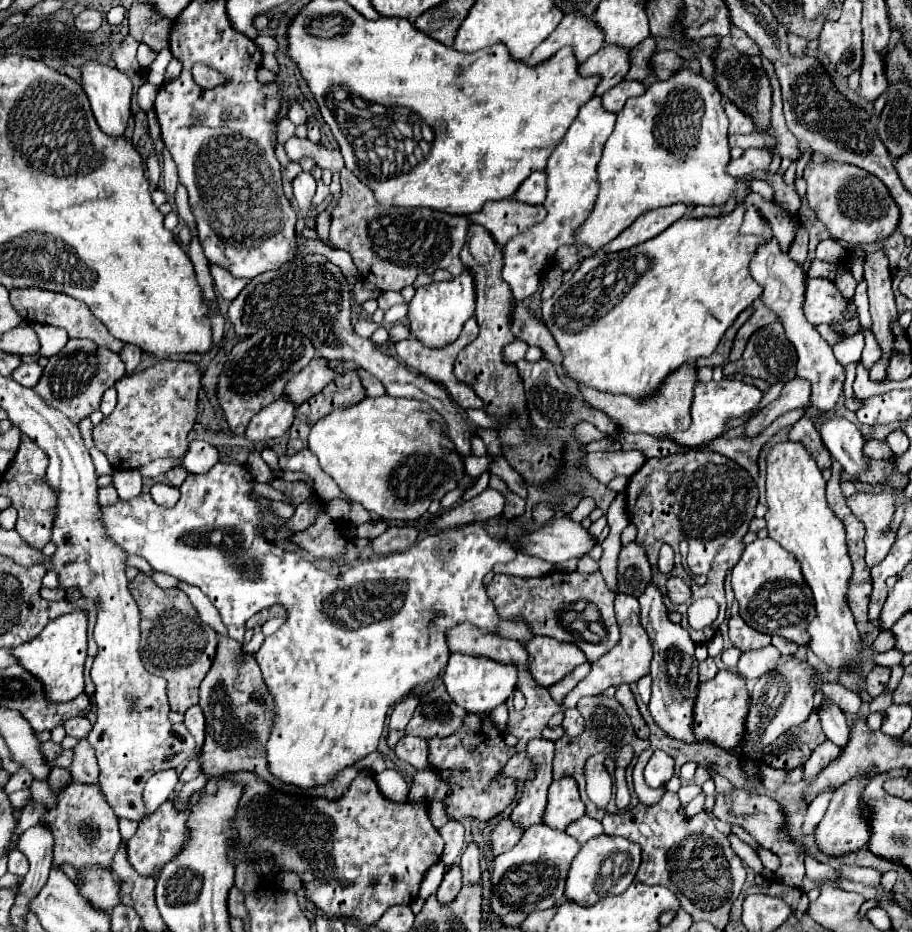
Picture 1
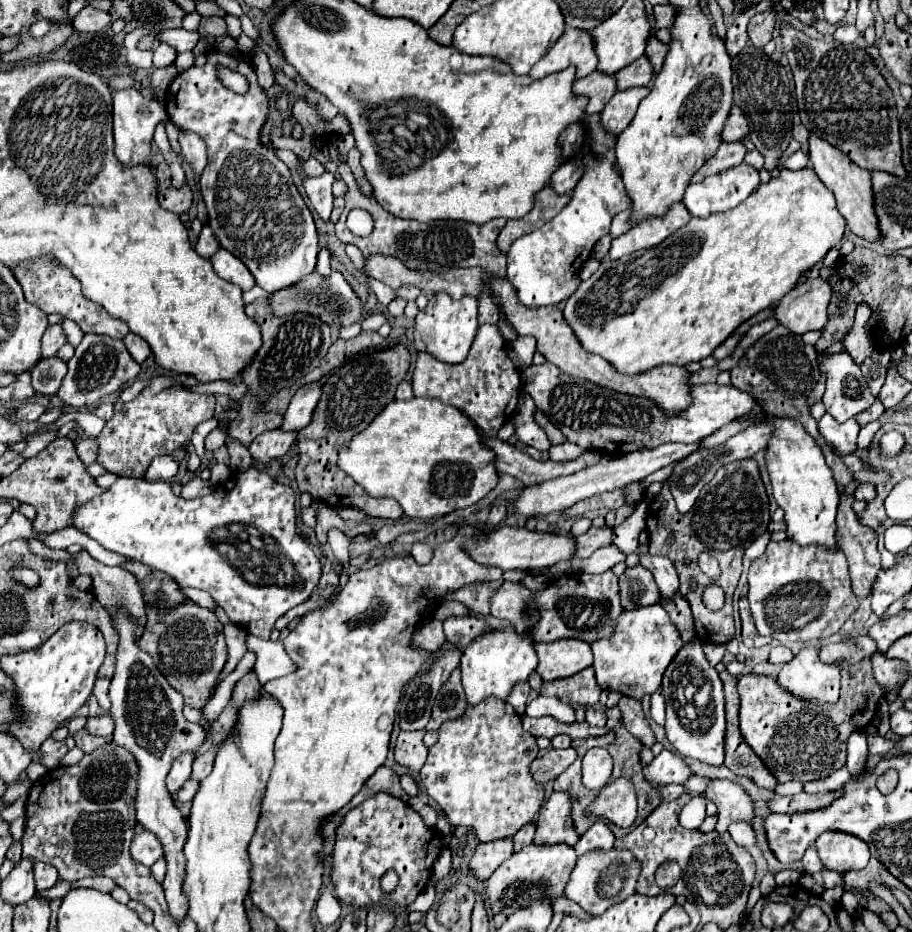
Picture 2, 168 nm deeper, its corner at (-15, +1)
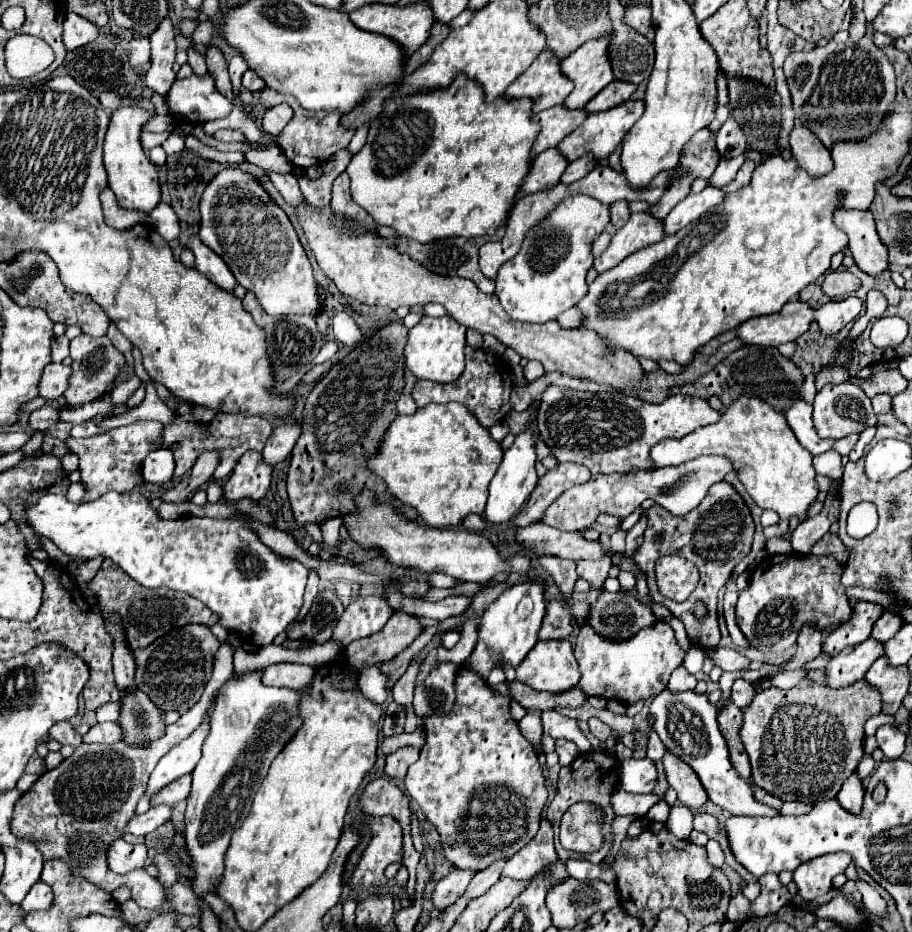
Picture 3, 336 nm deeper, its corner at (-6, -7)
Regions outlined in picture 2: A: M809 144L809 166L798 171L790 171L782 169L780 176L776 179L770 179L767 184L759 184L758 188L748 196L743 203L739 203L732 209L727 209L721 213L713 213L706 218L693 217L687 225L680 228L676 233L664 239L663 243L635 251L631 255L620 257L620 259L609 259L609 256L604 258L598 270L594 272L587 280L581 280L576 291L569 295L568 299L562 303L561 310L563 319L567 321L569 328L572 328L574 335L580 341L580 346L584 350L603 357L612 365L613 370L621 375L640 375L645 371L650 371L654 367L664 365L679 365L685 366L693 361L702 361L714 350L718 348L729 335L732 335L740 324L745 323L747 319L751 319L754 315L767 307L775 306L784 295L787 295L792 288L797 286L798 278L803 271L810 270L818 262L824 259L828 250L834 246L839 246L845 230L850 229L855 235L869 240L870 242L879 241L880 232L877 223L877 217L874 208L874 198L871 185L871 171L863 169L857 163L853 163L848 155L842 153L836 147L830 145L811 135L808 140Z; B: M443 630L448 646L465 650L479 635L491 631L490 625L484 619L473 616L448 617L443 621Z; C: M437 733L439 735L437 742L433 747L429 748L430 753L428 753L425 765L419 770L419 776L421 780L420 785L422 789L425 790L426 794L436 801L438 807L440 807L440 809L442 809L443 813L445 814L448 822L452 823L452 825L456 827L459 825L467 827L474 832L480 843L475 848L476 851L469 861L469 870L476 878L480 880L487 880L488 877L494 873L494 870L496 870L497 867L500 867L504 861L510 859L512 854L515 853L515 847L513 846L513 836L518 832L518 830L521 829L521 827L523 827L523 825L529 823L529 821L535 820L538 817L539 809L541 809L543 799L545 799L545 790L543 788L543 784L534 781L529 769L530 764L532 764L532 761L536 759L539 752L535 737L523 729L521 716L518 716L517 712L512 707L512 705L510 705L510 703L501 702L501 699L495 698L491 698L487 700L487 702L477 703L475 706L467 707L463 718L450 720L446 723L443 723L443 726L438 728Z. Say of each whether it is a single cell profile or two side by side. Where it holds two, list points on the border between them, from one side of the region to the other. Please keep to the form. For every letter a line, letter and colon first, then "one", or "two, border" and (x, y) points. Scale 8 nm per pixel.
A: two, border (810, 165), (817, 178), (832, 193), (837, 211), (843, 217), (847, 227)
B: one
C: two, border (512, 836), (508, 835), (480, 842)

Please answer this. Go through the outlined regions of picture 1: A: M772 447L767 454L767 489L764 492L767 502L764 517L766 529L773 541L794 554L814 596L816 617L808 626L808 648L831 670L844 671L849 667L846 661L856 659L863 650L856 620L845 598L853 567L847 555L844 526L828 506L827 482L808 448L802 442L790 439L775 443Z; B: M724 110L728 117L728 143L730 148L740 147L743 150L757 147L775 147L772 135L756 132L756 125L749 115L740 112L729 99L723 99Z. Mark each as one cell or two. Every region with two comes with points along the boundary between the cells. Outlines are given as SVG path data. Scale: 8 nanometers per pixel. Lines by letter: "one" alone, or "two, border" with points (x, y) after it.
A: one
B: two, border (755, 131), (741, 133), (728, 135)

